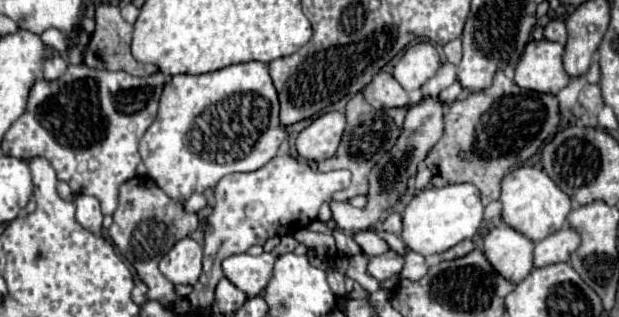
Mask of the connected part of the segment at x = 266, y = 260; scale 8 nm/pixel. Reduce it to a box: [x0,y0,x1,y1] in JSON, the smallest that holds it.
[223,254,273,298]

